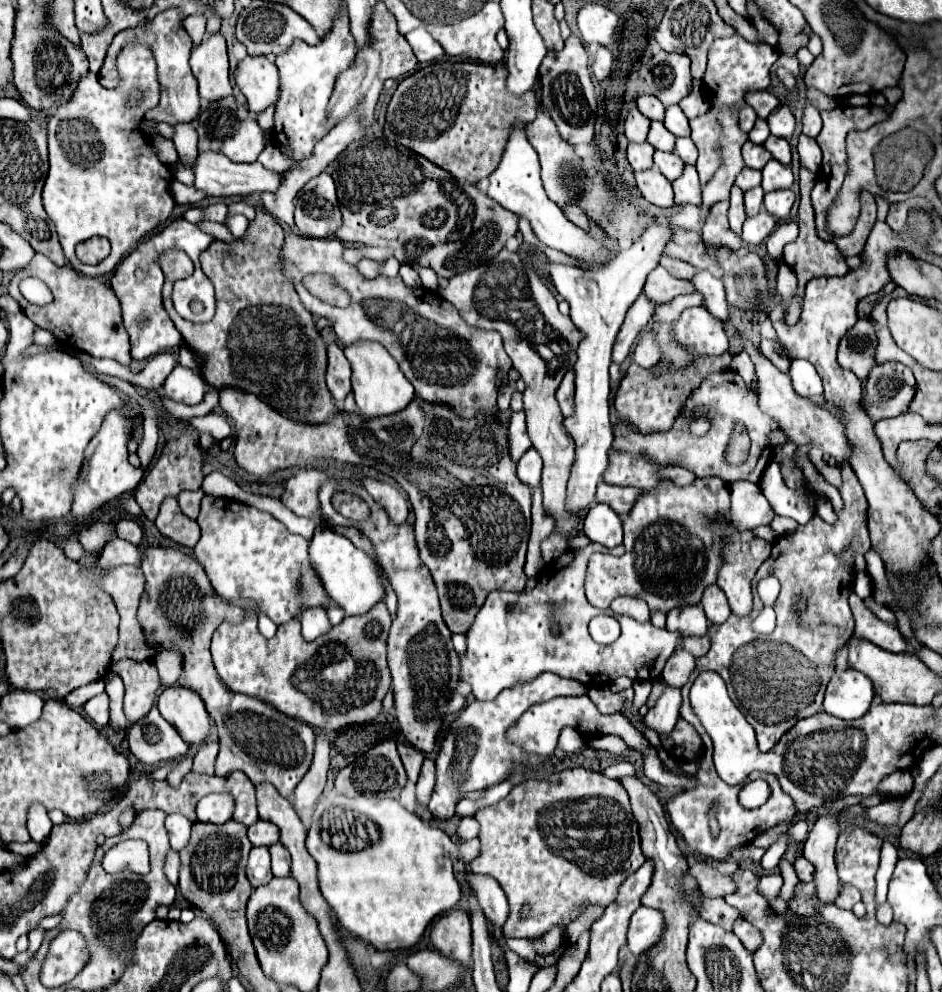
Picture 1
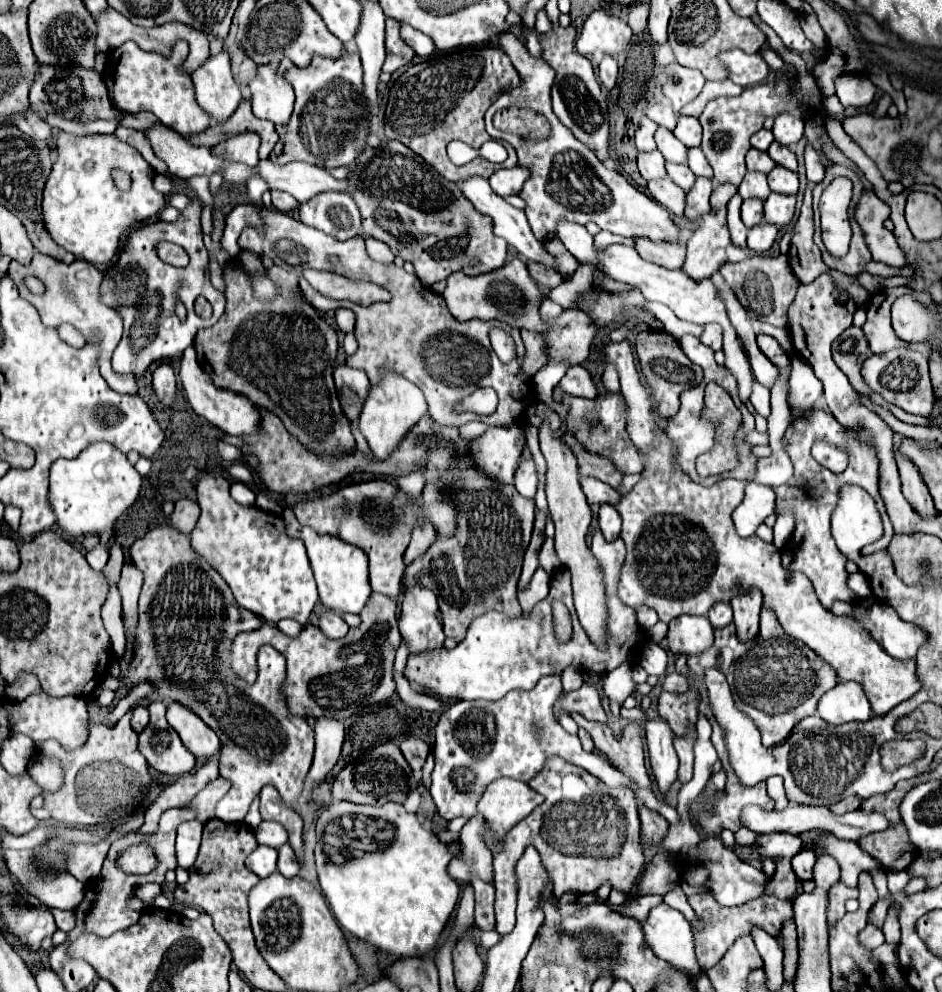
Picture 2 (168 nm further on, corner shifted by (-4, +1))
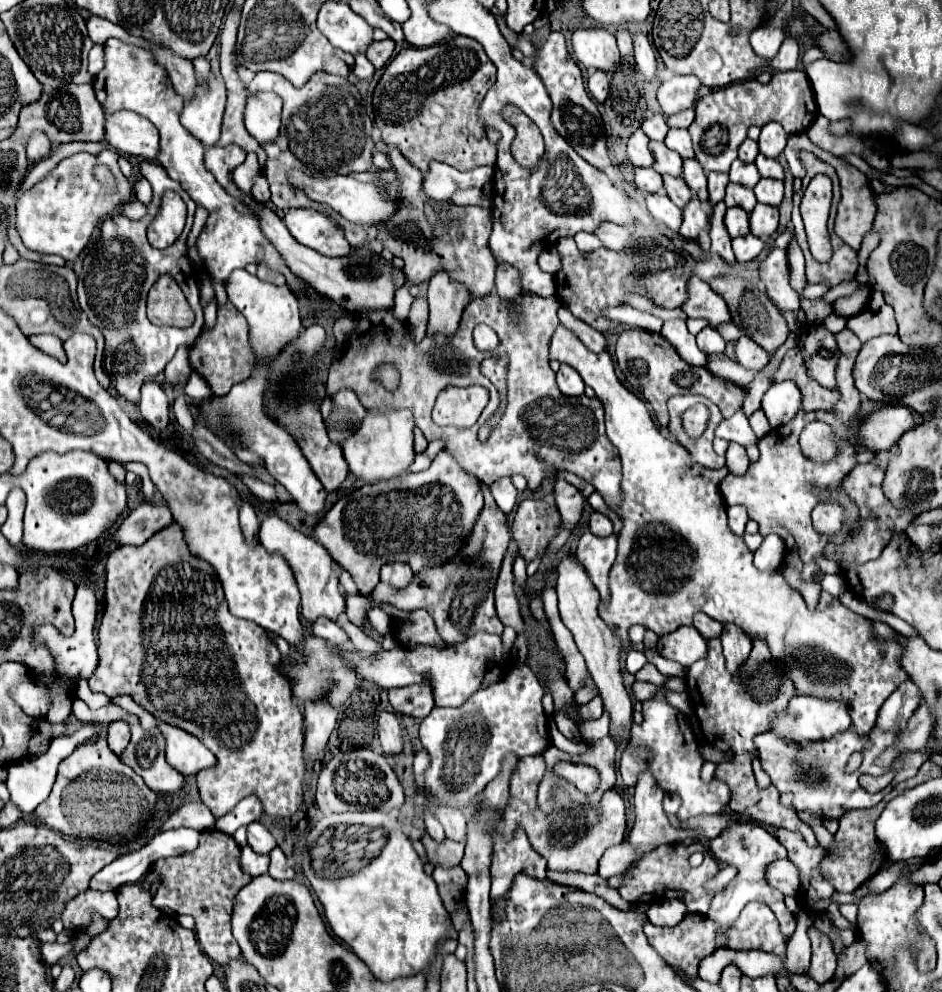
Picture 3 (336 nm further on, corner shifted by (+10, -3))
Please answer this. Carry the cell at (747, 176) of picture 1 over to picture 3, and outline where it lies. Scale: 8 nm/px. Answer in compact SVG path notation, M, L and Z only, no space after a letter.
M729 183L727 185L727 195L725 195L725 205L727 207L741 207L747 213L753 211L757 199L753 195L753 189L739 185L739 183Z

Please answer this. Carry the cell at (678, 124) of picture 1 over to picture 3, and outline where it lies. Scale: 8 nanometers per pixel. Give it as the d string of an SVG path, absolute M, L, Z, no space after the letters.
M669 129L665 137L665 145L673 151L677 151L681 157L693 157L693 147L687 129Z

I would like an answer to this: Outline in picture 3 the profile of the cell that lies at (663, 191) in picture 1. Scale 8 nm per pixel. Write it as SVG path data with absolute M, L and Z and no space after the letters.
M653 193L647 195L647 207L649 213L663 225L667 225L671 231L679 231L681 227L681 209L673 207L673 203L669 203L669 197L665 193Z

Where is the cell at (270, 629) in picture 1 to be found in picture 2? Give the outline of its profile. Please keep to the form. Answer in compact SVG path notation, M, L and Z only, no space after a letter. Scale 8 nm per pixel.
M284 619L277 623L277 627L287 636L297 637L302 630L302 625L291 619Z

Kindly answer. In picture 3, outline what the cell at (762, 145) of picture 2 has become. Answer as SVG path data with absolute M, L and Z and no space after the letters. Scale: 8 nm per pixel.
M745 139L741 143L741 147L739 147L739 159L745 161L745 163L753 163L757 153L759 153L759 147L757 147L757 143L753 139Z

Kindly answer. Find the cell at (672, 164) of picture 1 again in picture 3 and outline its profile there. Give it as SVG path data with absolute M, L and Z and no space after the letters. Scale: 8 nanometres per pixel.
M663 175L663 185L665 185L665 191L669 195L669 199L679 207L683 209L689 199L691 199L691 191L689 187L685 187L685 181L681 177L673 177L673 175Z

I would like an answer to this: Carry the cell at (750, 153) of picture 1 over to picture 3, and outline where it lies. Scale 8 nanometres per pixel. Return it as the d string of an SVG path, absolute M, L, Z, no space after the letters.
M735 159L731 165L731 171L729 171L729 179L733 183L741 183L745 187L755 187L759 183L761 175L759 175L755 163L743 163L743 161Z

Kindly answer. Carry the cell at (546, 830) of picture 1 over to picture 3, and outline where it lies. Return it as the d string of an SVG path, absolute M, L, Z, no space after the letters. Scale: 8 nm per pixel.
M531 755L519 759L517 769L511 775L511 801L505 809L501 835L505 841L513 839L515 829L525 829L533 849L547 859L547 871L573 871L593 875L599 869L599 859L605 849L611 845L619 845L625 837L625 813L617 819L617 797L609 797L607 791L599 801L599 809L587 805L587 811L579 803L571 803L571 809L559 809L545 813L537 805L537 787L545 775L545 759L541 755Z

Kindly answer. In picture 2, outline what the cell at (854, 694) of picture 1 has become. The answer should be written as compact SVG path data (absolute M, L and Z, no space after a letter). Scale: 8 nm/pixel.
M847 681L837 683L827 691L817 703L817 715L831 725L843 725L849 721L867 721L871 713L871 703L859 683Z

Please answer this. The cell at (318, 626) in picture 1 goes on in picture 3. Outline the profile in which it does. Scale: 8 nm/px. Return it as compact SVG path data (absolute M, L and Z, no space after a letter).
M317 619L313 623L313 635L323 637L327 643L331 645L339 645L339 647L349 647L349 637L345 635L345 631L331 619Z

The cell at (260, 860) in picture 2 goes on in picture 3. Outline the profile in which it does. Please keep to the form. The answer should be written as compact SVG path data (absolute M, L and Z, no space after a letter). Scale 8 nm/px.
M245 845L241 849L241 869L247 875L251 875L251 877L265 875L267 867L269 867L269 855L259 855L249 845Z

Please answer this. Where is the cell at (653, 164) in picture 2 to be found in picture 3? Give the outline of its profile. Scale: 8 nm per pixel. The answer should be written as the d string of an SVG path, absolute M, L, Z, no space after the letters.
M635 167L635 185L643 193L659 193L663 191L663 181L657 171L651 167Z

